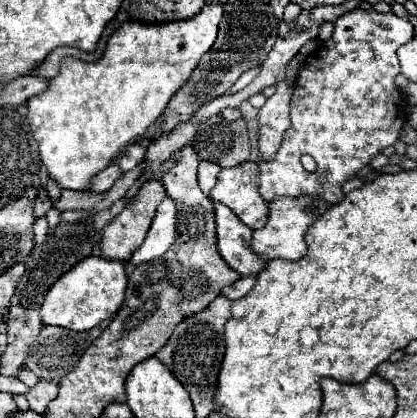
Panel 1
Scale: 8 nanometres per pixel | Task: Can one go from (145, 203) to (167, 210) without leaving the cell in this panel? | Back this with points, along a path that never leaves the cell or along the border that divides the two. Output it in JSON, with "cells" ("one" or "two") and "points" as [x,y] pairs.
{"cells":"two","points":[[129,261],[134,252],[144,243],[156,215],[156,210],[167,195]]}

